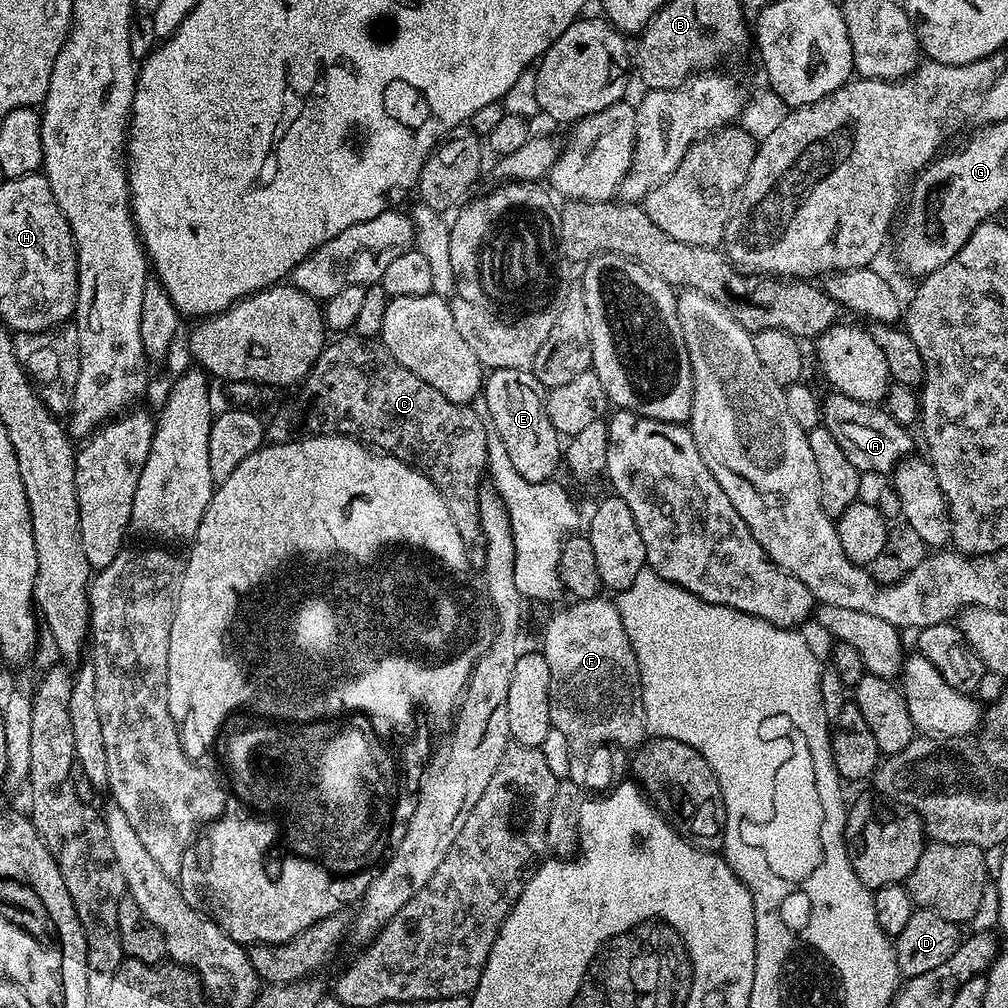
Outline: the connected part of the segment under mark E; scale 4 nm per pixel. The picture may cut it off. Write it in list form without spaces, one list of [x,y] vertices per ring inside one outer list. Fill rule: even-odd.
[[[526,368],[518,370],[491,369],[487,373],[482,389],[483,400],[485,406],[488,407],[487,415],[490,417],[491,427],[494,429],[495,435],[496,432],[500,435],[499,447],[506,450],[510,463],[514,465],[514,470],[518,470],[518,474],[522,474],[522,478],[526,478],[526,482],[542,482],[553,479],[557,475],[556,467],[561,467],[562,464],[562,437],[554,430],[554,426],[546,414],[546,390],[538,382],[534,373]]]

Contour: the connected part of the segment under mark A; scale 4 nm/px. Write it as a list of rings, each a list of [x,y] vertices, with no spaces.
[[[833,391],[822,400],[822,424],[834,434],[838,446],[846,450],[846,458],[862,474],[868,472],[891,473],[901,460],[911,457],[912,436],[907,427],[898,423],[883,407],[846,398],[846,394]]]

